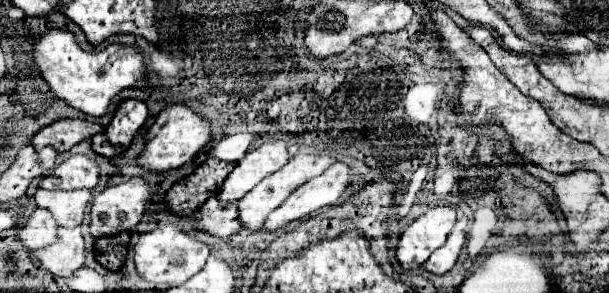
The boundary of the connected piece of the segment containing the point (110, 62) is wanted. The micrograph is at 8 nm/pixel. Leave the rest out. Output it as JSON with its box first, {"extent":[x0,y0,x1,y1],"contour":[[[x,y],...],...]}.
{"extent":[33,29,147,117],"contour":[[[49,29],[41,39],[37,39],[37,43],[33,43],[33,61],[37,63],[39,75],[47,81],[49,91],[53,91],[55,97],[91,117],[105,115],[111,97],[119,91],[133,85],[139,85],[143,89],[147,87],[143,57],[135,47],[109,45],[103,51],[85,53],[83,49],[79,49],[73,35],[61,29]]]}

